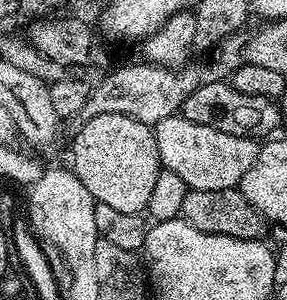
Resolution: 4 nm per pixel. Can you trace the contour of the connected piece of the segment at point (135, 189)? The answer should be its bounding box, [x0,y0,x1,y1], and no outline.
[72,114,162,214]

